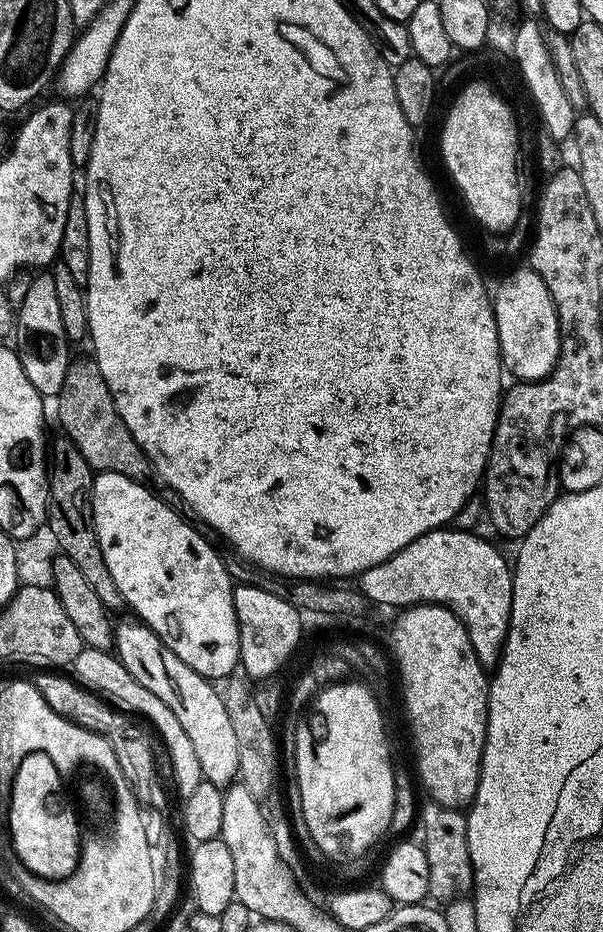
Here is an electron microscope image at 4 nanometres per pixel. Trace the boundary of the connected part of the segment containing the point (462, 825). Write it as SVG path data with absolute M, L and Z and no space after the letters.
M426 800L420 806L420 822L421 818L424 836L422 847L430 869L429 895L446 902L455 896L469 893L473 889L473 868L466 838L467 817L459 809L443 807L436 801Z

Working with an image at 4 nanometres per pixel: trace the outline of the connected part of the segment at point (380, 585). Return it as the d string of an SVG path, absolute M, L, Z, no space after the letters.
M456 526L436 528L414 538L410 546L386 558L386 562L378 562L378 566L370 566L370 570L361 572L358 589L373 605L385 604L388 608L396 608L395 610L411 608L417 604L438 604L441 608L449 608L462 622L465 637L472 647L471 652L478 658L481 666L492 670L499 664L510 624L512 568L490 541L483 540L472 532L459 532Z

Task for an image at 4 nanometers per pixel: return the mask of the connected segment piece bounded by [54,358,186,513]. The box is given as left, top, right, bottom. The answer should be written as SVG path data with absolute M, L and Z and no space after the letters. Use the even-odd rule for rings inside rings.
M73 359L66 370L66 382L62 382L62 390L59 396L55 397L56 416L60 419L59 431L68 437L82 458L92 467L93 473L113 472L122 474L138 486L146 486L158 502L170 506L170 510L178 513L185 511L184 499L178 494L178 490L171 488L165 480L160 477L158 470L150 462L150 458L138 446L134 434L122 422L122 418L116 409L116 403L112 397L112 391L106 386L106 378L102 378L102 370L98 370L95 359L88 360Z

